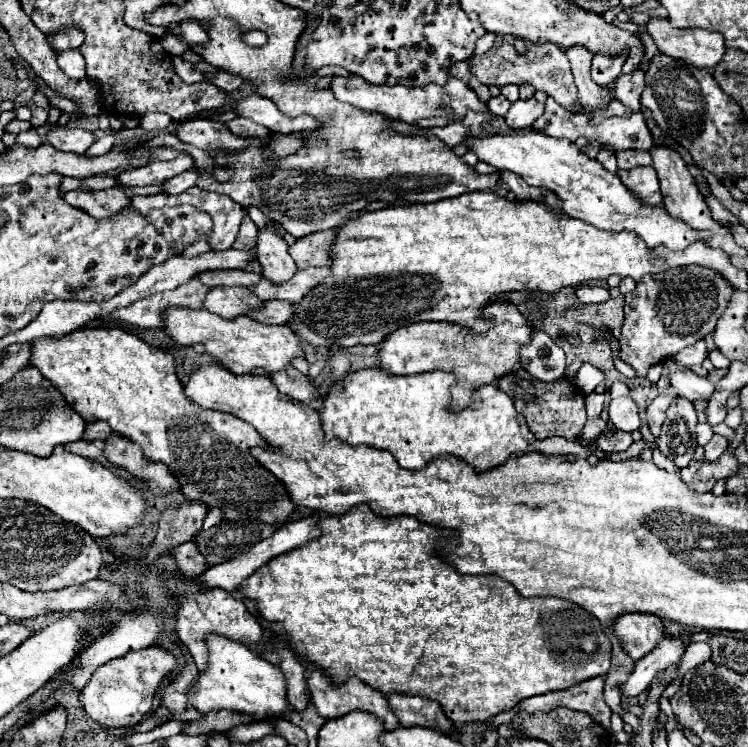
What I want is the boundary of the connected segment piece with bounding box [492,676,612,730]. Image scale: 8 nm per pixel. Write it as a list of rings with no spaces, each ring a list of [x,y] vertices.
[[[596,676],[592,680],[580,682],[580,684],[572,686],[572,688],[562,690],[562,692],[548,692],[548,694],[542,694],[542,696],[532,696],[532,698],[520,702],[514,710],[498,714],[496,718],[492,718],[492,722],[496,726],[504,724],[504,722],[512,720],[518,710],[526,710],[526,712],[544,710],[544,712],[550,712],[552,708],[566,706],[566,708],[572,708],[572,710],[578,710],[578,712],[588,712],[594,718],[594,722],[598,722],[606,730],[610,730],[612,710],[604,702],[602,690],[604,690],[604,678]]]

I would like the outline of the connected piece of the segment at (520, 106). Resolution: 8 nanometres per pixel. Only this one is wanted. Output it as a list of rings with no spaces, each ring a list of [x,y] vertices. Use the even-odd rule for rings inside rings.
[[[528,98],[528,100],[516,100],[504,118],[512,130],[522,130],[532,126],[536,118],[540,118],[542,114],[544,114],[544,104],[538,102],[536,98]]]

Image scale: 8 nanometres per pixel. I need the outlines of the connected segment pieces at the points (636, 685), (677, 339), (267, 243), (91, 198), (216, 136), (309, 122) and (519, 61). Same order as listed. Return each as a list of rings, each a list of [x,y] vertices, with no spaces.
[[[666,632],[662,642],[648,656],[636,662],[634,672],[630,674],[628,682],[622,686],[622,694],[638,696],[640,692],[648,690],[656,674],[664,672],[668,666],[676,666],[682,660],[684,650],[686,644],[680,638],[674,638],[672,634]]]
[[[680,266],[654,276],[644,276],[636,288],[626,294],[620,360],[630,364],[638,378],[646,378],[646,372],[654,362],[666,360],[678,350],[712,334],[732,292],[732,286],[722,274],[702,266]]]
[[[274,226],[258,228],[254,252],[262,264],[264,278],[272,280],[274,284],[282,284],[296,274],[296,264],[288,254],[288,244]]]
[[[78,188],[78,190],[66,192],[64,200],[70,206],[86,210],[94,218],[108,218],[124,210],[124,206],[130,206],[130,198],[118,188],[108,188],[108,190]]]
[[[192,118],[186,122],[180,122],[174,128],[174,134],[178,140],[192,144],[196,148],[202,150],[216,150],[216,148],[232,148],[238,150],[246,144],[244,138],[232,136],[232,132],[228,132],[228,128],[220,122],[212,122],[208,118]]]
[[[248,96],[236,102],[234,106],[236,114],[242,118],[250,118],[256,124],[264,124],[268,130],[276,132],[276,134],[292,134],[292,132],[312,132],[316,128],[320,128],[320,124],[316,124],[316,120],[312,116],[284,116],[278,112],[276,104],[272,104],[272,100],[262,98],[262,96]]]
[[[500,44],[500,46],[492,46],[486,54],[478,56],[474,54],[468,60],[470,72],[476,76],[476,80],[480,80],[486,86],[506,86],[506,84],[532,84],[536,90],[546,92],[548,96],[552,96],[558,104],[562,104],[566,110],[570,112],[580,112],[578,106],[578,90],[570,72],[570,62],[564,54],[564,50],[554,48],[552,44],[528,44],[528,52],[526,54],[518,54],[514,46],[510,44]]]

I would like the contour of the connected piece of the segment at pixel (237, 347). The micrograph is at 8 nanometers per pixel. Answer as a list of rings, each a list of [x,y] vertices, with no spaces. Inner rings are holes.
[[[166,308],[164,310],[164,324],[162,330],[178,344],[182,346],[194,346],[204,344],[206,352],[216,356],[230,372],[234,374],[248,374],[256,368],[264,368],[266,374],[278,372],[296,356],[304,358],[304,352],[300,348],[300,338],[288,328],[288,326],[268,326],[260,324],[248,316],[236,316],[232,320],[226,320],[222,316],[210,314],[208,310],[192,310],[192,308]]]

